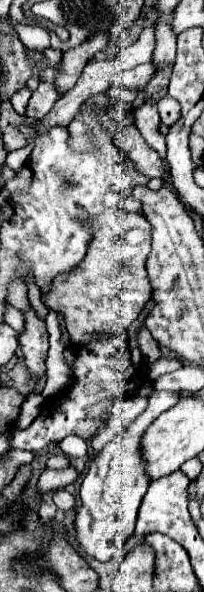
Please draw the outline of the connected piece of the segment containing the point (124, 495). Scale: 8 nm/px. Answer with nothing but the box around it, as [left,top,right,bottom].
[73,392,179,562]

